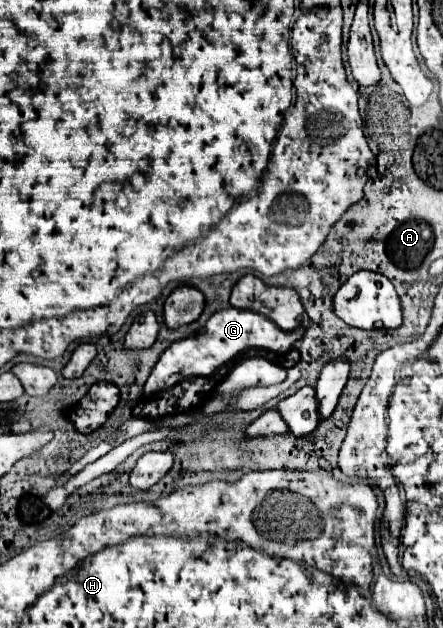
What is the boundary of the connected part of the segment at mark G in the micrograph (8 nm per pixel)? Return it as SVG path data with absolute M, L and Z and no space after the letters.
M226 308L214 312L204 330L198 334L192 334L184 340L178 340L170 344L170 348L160 356L158 364L154 366L146 386L144 394L154 394L158 390L172 388L174 384L182 382L188 376L210 376L216 368L222 364L230 362L234 356L248 348L266 348L272 352L288 352L296 340L304 336L304 326L294 328L294 332L284 332L280 326L276 326L272 320L258 312L248 312L248 310L238 310L238 308Z

